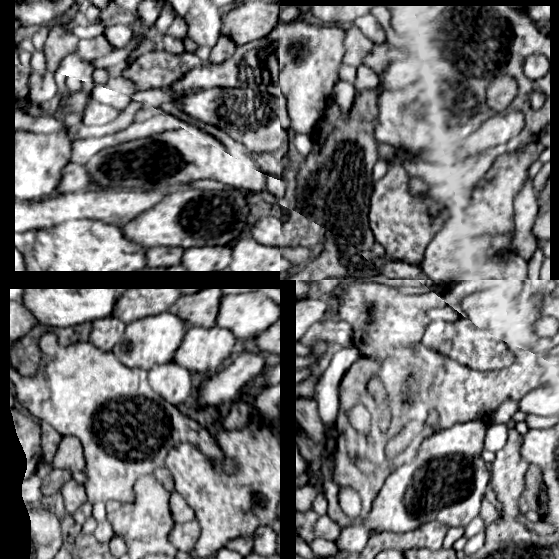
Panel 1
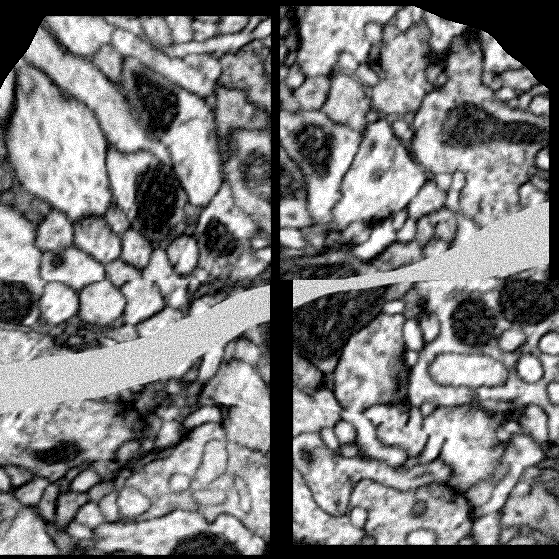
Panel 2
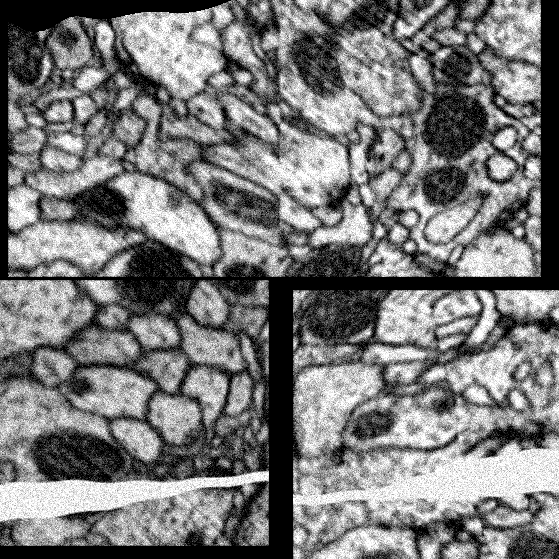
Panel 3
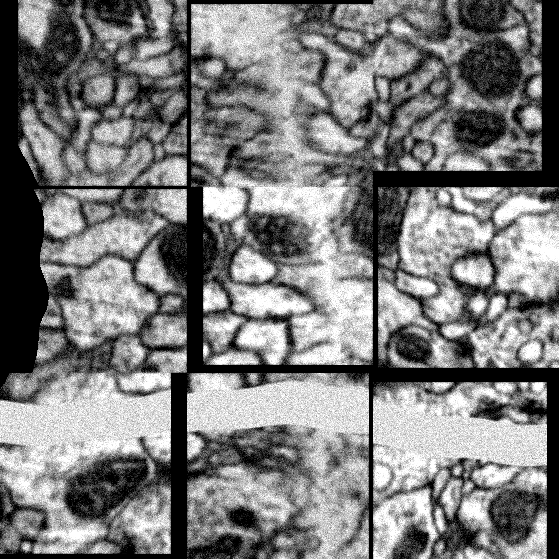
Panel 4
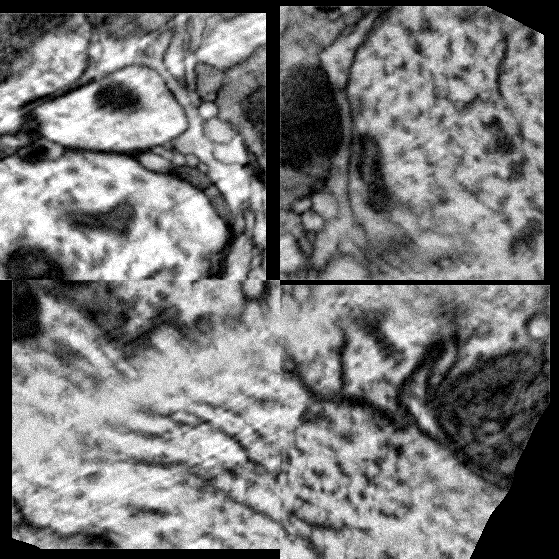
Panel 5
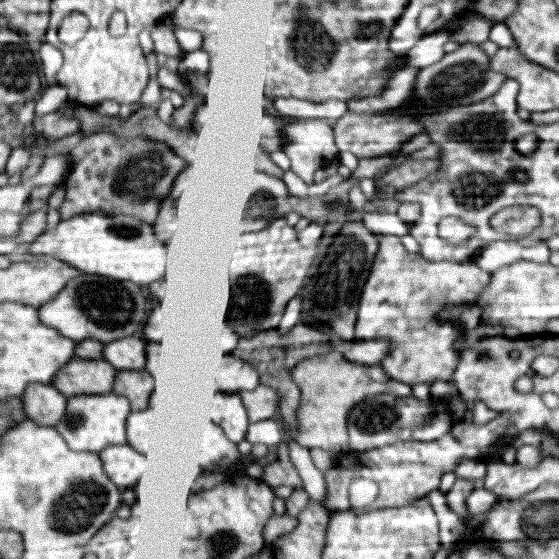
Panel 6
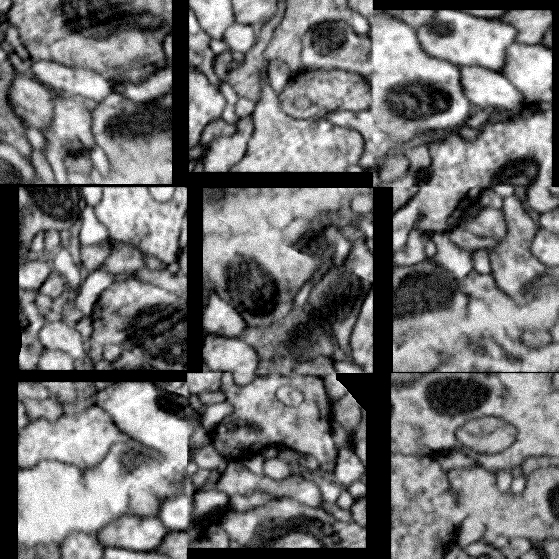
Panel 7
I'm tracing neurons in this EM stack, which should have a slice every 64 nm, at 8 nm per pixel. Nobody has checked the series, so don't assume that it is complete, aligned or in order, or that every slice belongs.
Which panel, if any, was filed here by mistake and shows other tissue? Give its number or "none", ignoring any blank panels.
5

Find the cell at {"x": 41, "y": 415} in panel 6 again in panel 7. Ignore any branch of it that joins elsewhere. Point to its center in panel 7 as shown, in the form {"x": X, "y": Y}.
{"x": 86, "y": 552}

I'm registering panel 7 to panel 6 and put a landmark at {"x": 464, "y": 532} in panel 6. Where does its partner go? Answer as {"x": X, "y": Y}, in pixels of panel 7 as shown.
{"x": 198, "y": 524}

